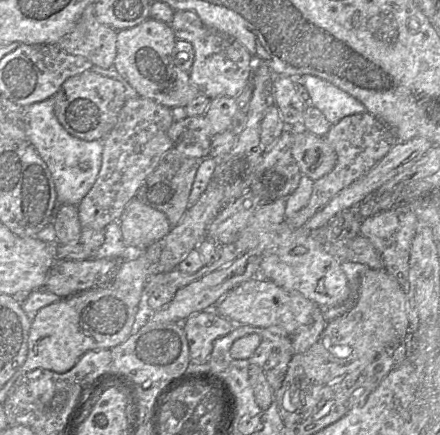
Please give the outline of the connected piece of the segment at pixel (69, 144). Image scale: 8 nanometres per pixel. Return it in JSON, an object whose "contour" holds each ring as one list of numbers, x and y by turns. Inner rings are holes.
{"contour":[[54,98,33,103,23,108,24,130,28,141,46,163,56,191,56,210,62,204,78,206,94,185,102,163,104,141,86,141,69,134,59,123,54,112],[87,162,89,169,83,171,79,164]]}

